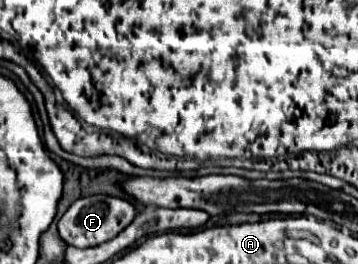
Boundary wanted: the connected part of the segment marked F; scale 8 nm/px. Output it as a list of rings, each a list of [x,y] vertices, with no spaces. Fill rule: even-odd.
[[[97,194],[97,196],[79,198],[77,202],[73,202],[69,206],[69,210],[57,222],[57,230],[59,230],[61,240],[67,246],[91,248],[91,246],[99,246],[99,244],[115,238],[133,218],[135,218],[135,206],[131,202],[127,202],[123,198],[115,198],[115,196]]]

